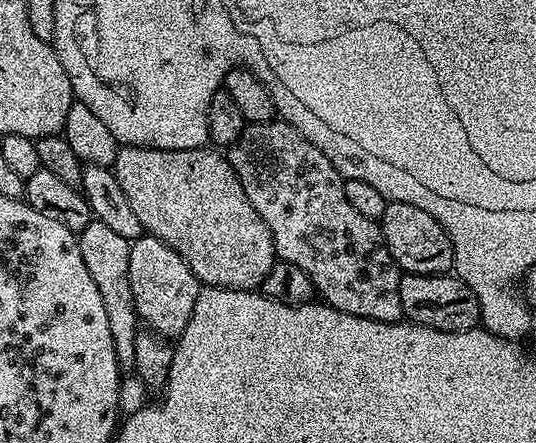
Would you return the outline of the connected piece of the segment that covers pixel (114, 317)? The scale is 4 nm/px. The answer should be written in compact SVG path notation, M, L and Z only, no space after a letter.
M91 221L80 231L77 244L83 253L83 265L87 265L87 273L91 273L91 278L99 289L99 297L103 297L103 309L107 309L107 325L113 334L117 362L122 368L132 368L135 361L133 342L139 330L139 320L133 304L129 276L130 240L119 237L119 233L114 233L108 225Z

